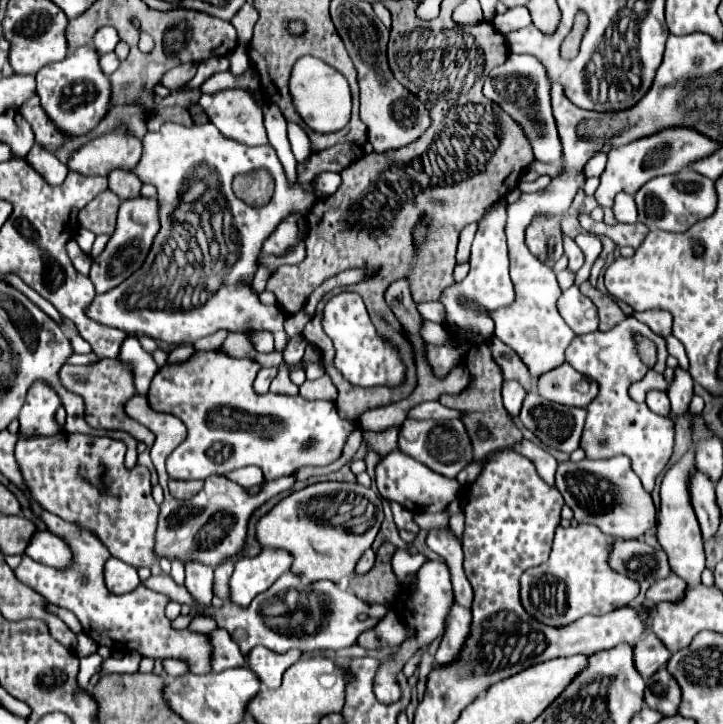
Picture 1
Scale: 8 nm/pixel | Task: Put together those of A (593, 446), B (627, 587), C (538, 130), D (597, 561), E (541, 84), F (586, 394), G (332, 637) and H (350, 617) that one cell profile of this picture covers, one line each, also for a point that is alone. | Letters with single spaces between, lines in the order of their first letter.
A
B D
C E
F
G H

